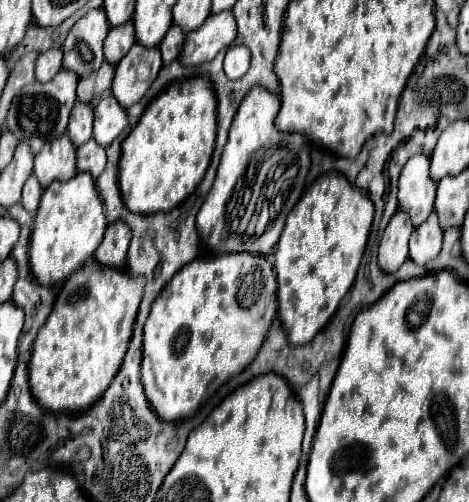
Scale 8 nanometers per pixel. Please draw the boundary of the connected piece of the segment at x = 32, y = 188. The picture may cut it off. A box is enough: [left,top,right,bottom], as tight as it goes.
[21,175,41,213]

